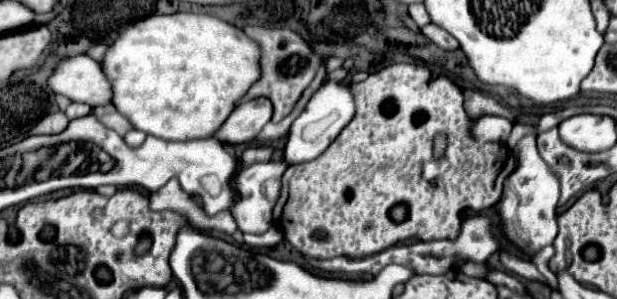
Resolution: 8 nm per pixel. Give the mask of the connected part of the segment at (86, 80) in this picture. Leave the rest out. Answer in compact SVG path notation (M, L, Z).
M88 55L62 59L54 69L54 75L48 79L48 87L58 95L90 107L112 103L110 81L106 81L102 65Z

